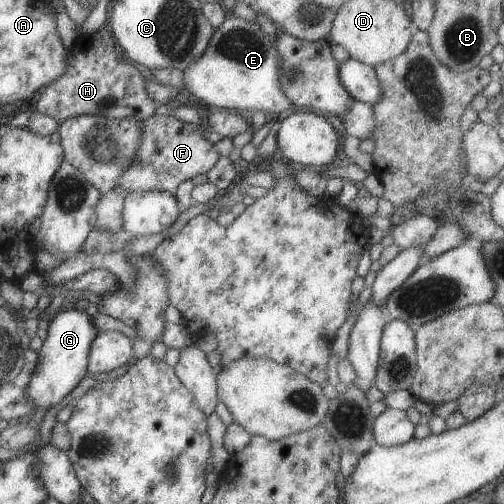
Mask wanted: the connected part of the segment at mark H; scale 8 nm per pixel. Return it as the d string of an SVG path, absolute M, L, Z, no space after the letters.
M101 26L89 36L77 36L67 50L61 76L41 88L41 96L35 102L37 112L55 120L89 113L112 119L135 117L140 122L154 114L159 104L148 97L145 90L147 80L133 63L117 58L117 50L109 32L110 29L106 30L105 26Z

